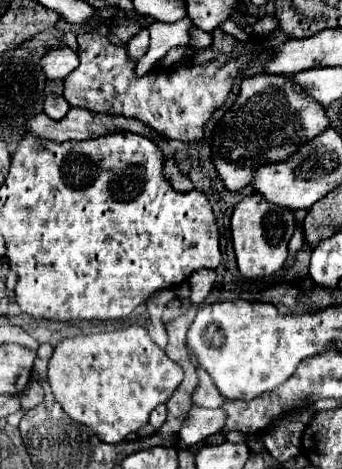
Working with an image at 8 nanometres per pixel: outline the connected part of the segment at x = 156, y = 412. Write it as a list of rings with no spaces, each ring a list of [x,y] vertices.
[[[157,405],[149,417],[149,423],[155,427],[155,429],[161,429],[161,425],[165,423],[165,415],[167,415],[167,409],[165,405]]]

